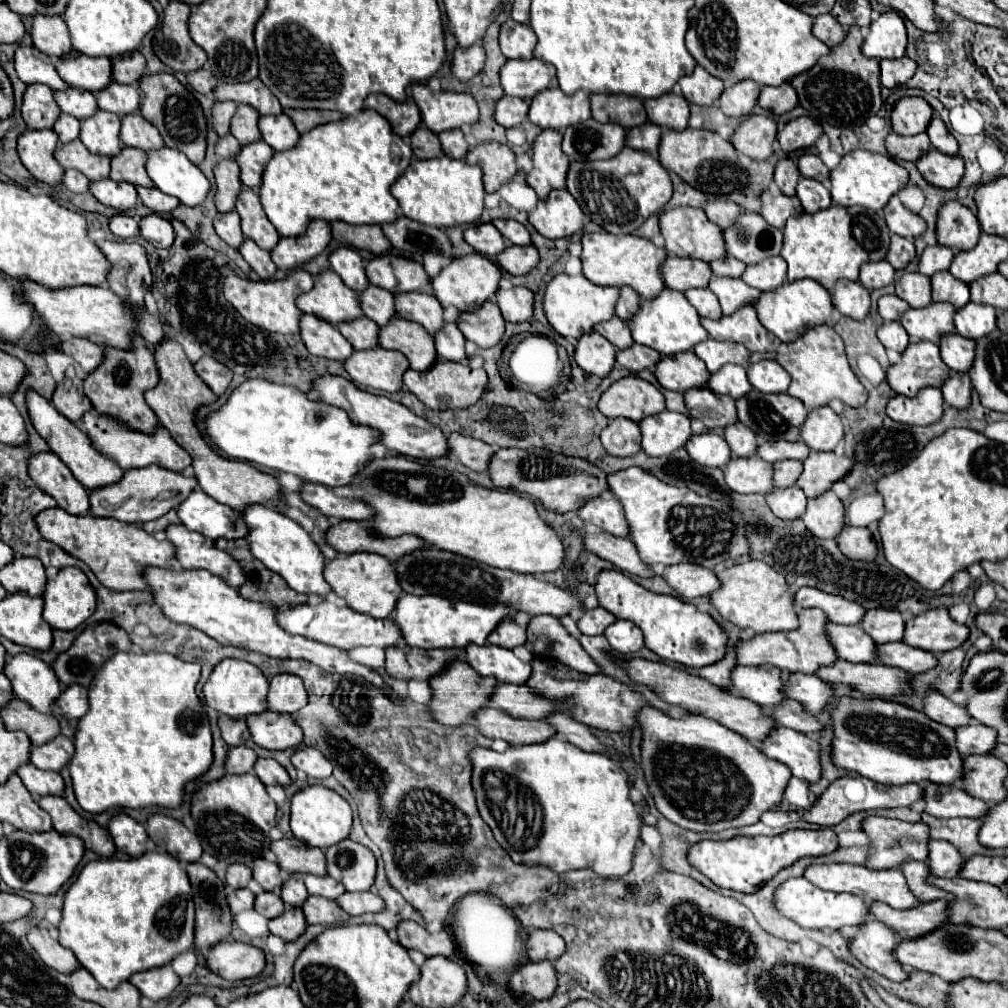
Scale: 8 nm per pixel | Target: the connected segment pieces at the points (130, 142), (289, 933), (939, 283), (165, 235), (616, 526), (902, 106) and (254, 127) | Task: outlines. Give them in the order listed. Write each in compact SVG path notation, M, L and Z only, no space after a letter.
M134 113L130 117L122 117L122 129L120 129L120 137L122 143L128 147L138 147L138 149L160 149L164 147L164 141L158 133L158 129L148 123L142 115Z
M286 907L286 911L280 917L274 917L268 921L268 929L272 935L284 939L284 941L294 941L298 939L304 929L306 929L306 919L300 907Z
M950 271L934 273L934 277L930 277L930 285L932 285L932 301L948 301L956 309L964 307L970 301L968 285L950 275Z
M150 213L144 219L140 219L140 235L154 247L162 249L168 249L174 243L174 229L170 221L156 213Z
M590 499L586 501L586 505L578 511L578 515L584 521L594 523L596 527L600 527L602 531L614 535L614 537L630 537L630 525L622 513L622 505L614 499Z
M902 97L892 109L892 131L898 135L918 135L926 131L934 111L922 97Z
M238 105L232 121L230 121L230 133L240 141L240 145L248 145L260 139L258 131L258 111L250 105Z

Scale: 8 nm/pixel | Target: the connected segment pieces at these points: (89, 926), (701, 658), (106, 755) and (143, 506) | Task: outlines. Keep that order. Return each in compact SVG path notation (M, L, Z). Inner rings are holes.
M146 851L142 857L134 857L134 859L96 859L84 865L84 869L78 873L76 881L68 887L66 895L64 895L64 905L62 905L62 921L58 925L58 941L70 949L78 963L88 969L92 973L92 977L106 989L114 989L118 987L118 983L126 981L132 973L144 971L144 969L154 969L154 967L162 967L168 965L178 953L190 951L194 947L194 901L192 901L192 887L188 881L186 871L182 869L180 861L176 861L176 857L170 857L164 851Z
M604 571L598 575L596 581L596 595L598 595L598 603L600 607L604 607L606 611L610 611L616 619L626 619L632 621L634 625L638 625L644 633L644 643L650 651L654 651L658 657L666 659L666 661L676 661L682 663L686 667L706 667L712 663L718 663L724 653L726 653L726 645L728 645L728 631L724 627L720 627L708 613L698 611L694 605L680 601L674 595L658 595L652 593L648 589L644 589L642 585L634 583L630 577L618 573L618 571Z
M126 651L126 653L116 653L114 657L110 657L110 661L106 661L106 665L102 665L102 669L98 671L98 677L94 679L94 685L88 687L88 699L90 699L90 709L84 717L78 719L78 729L76 729L76 739L74 739L74 755L68 763L70 769L70 777L72 777L72 787L74 793L78 793L78 803L84 811L90 813L102 813L106 809L114 809L114 807L130 807L130 809L140 809L140 807L152 807L152 805L160 805L160 807L178 807L182 803L182 793L184 793L184 785L190 779L200 777L210 765L212 765L212 733L210 733L210 725L208 725L208 715L202 709L202 703L196 695L196 683L200 679L200 663L186 663L182 659L178 659L176 655L170 653L158 653L158 651L150 651L150 653L134 653L134 651Z
M148 465L142 469L132 469L124 473L122 481L116 485L108 485L104 489L90 491L90 513L98 517L112 517L124 523L146 523L166 515L170 509L176 509L194 489L198 487L194 477L184 477L182 473ZM164 493L172 493L170 499L162 499Z

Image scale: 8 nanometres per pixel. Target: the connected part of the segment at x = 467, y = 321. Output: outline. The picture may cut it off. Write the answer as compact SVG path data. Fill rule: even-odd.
M486 301L486 305L480 305L474 311L460 313L456 325L466 339L484 349L494 347L504 335L504 319L494 301Z

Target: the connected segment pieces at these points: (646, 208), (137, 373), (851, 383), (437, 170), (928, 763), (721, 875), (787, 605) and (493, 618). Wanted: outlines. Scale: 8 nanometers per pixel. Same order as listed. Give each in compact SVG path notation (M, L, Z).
M624 147L610 161L572 161L566 175L566 189L594 223L612 235L630 235L652 213L664 209L672 197L672 181L668 171L650 153Z
M136 339L132 351L106 347L106 357L102 365L94 373L90 373L90 377L84 381L84 393L92 401L94 409L98 409L102 415L122 421L122 425L126 425L128 429L150 435L158 427L158 417L154 421L154 411L146 405L144 391L154 389L158 381L160 377L154 363L154 353L144 345L142 339L140 341Z
M826 325L812 327L802 337L798 337L794 343L788 343L786 347L788 347L786 353L776 355L776 361L792 377L792 383L786 393L800 399L806 405L806 409L822 407L830 399L840 399L850 407L860 407L866 403L868 393L866 393L864 385L852 373L846 353L844 353L842 337L834 329L830 329Z
M446 155L428 161L418 161L414 157L410 169L406 169L406 173L392 185L390 191L400 201L400 209L408 219L440 229L476 223L484 209L482 169Z
M840 699L832 711L834 763L884 785L938 783L952 785L962 777L962 755L954 743L954 729L932 721L920 711L882 699Z
M790 829L774 837L732 837L728 841L700 841L690 849L688 861L704 873L714 885L742 893L756 893L778 871L790 867L802 857L822 857L838 849L838 837L832 829Z
M746 561L740 565L732 565L718 573L722 587L710 595L712 605L720 611L720 615L738 625L750 627L758 633L772 633L772 631L792 631L798 629L798 611L794 607L794 593L786 585L782 573L776 573L764 561Z
M402 595L398 599L396 605L396 615L394 615L394 623L398 623L398 627L402 629L404 641L410 647L420 647L420 649L448 649L448 647L468 647L470 643L474 645L484 645L490 631L494 631L502 621L506 619L516 619L516 611L504 603L496 603L492 607L484 607L484 605L474 605L474 603L466 603L466 601L450 601L444 597L434 597L434 595L426 595L426 597L418 597L418 595Z

